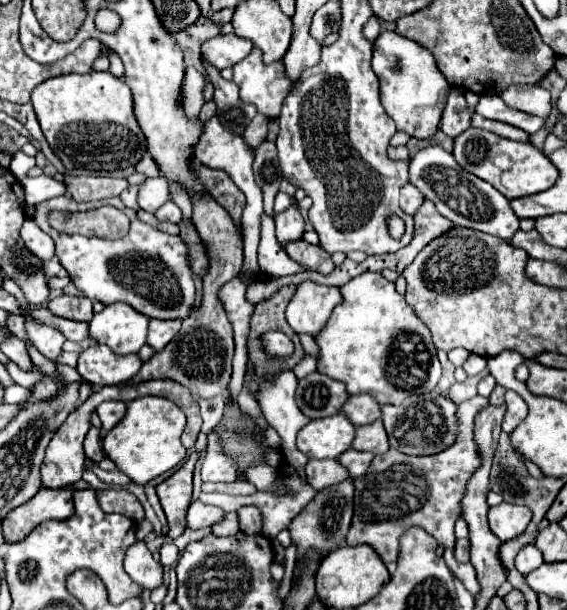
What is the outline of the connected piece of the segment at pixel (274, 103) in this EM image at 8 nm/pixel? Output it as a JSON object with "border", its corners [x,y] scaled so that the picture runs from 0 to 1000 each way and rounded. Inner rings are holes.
{"border":[[[446,77],[432,97],[411,107],[411,116],[411,133],[422,139],[425,162],[432,169],[446,169],[453,182],[471,195],[489,195],[499,162],[517,139],[503,120],[499,100],[467,107],[460,84]]]}

